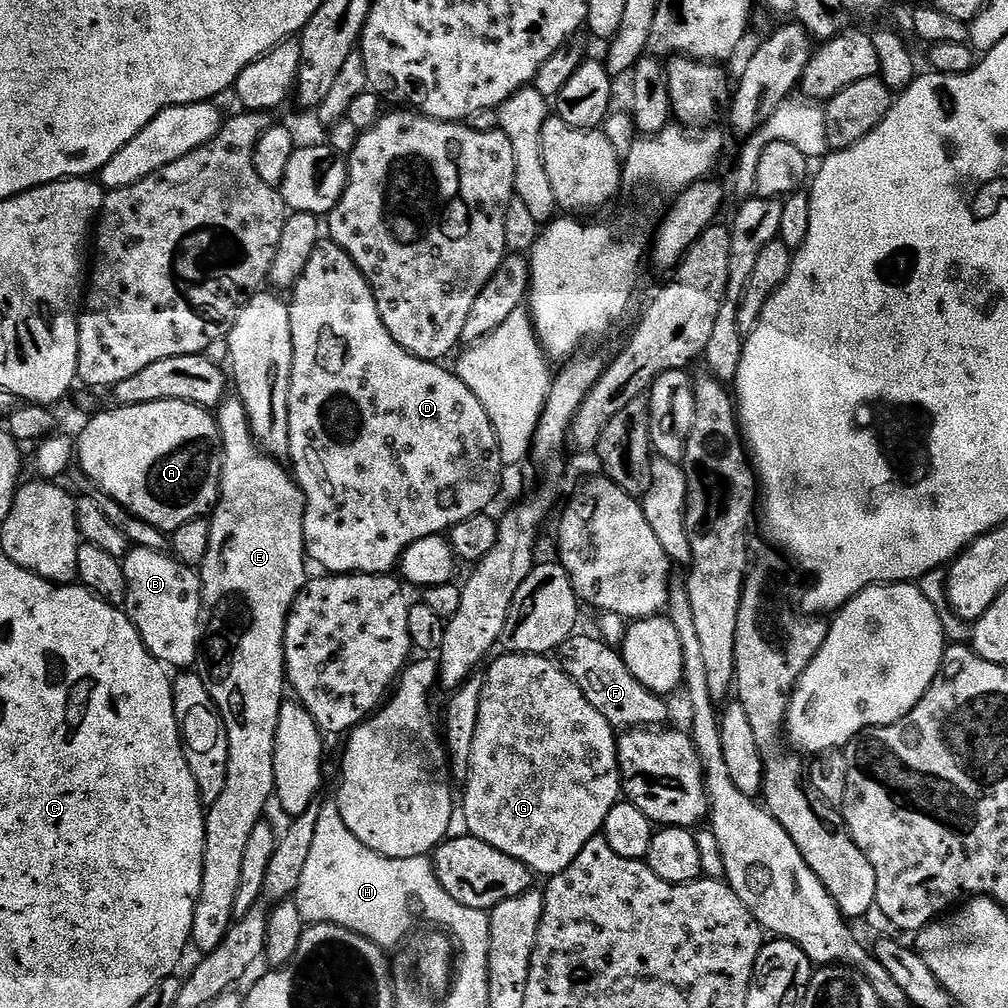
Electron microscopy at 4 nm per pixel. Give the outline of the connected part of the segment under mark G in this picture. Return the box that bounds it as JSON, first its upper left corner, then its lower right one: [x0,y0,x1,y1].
[465,654,621,878]

